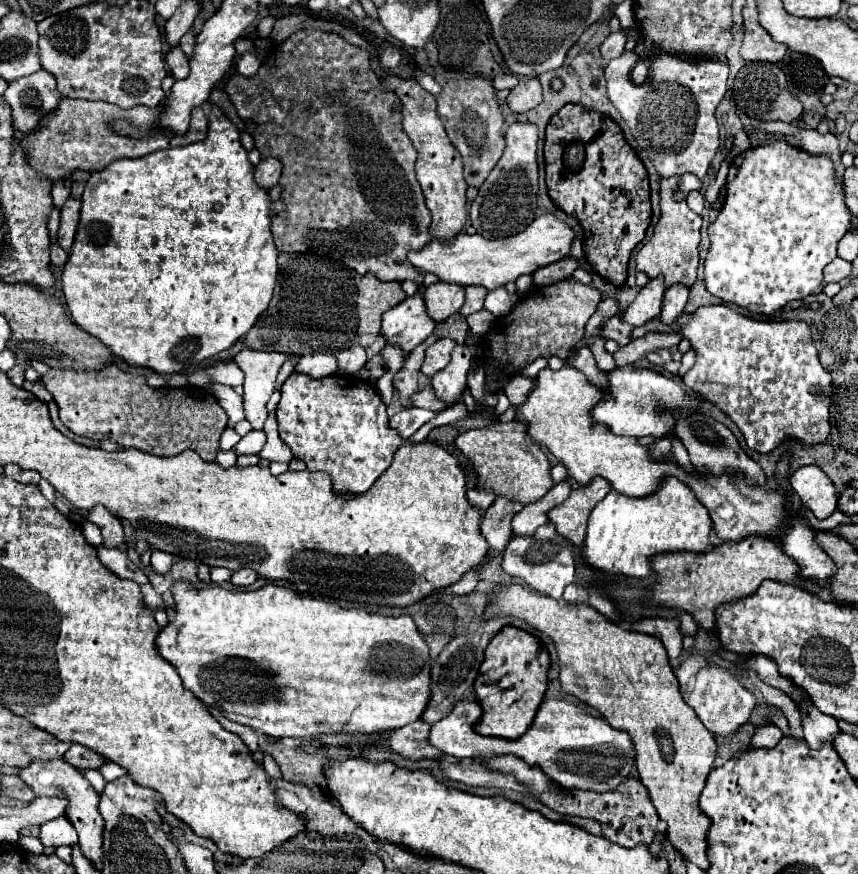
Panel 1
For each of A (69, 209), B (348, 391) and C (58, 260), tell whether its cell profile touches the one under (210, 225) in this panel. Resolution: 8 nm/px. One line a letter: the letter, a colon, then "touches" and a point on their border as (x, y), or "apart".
A: touches (77, 227)
B: apart
C: touches (65, 263)

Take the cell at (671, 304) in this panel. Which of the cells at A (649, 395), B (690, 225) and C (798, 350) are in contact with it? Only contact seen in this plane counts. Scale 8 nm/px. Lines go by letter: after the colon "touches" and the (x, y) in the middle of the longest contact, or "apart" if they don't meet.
A: apart
B: touches (679, 282)
C: touches (677, 317)

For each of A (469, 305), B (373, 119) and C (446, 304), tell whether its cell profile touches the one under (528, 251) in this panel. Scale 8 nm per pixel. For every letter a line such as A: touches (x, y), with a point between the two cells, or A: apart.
A: touches (478, 285)
B: touches (417, 250)
C: touches (453, 282)

